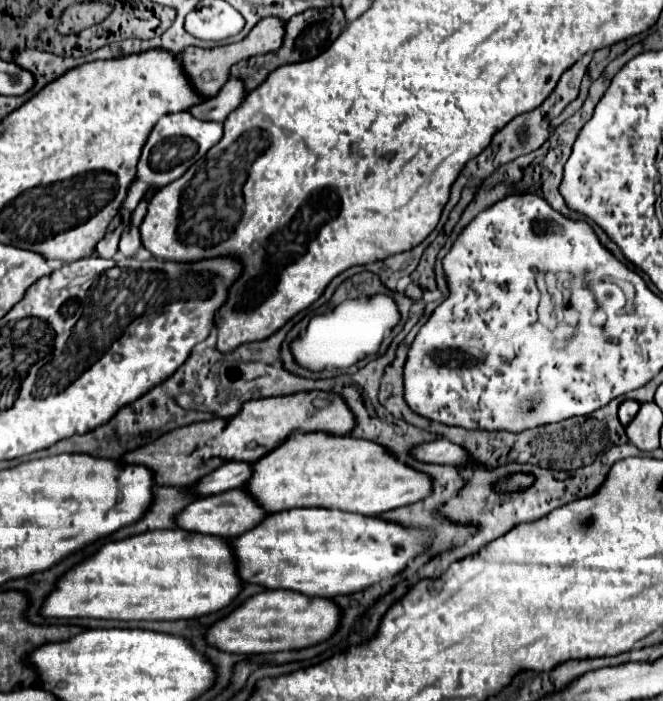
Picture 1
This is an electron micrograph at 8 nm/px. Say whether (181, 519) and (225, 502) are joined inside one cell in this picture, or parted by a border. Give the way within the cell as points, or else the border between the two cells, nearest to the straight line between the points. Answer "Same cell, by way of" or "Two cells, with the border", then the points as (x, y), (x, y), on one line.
Same cell, by way of (199, 506)

